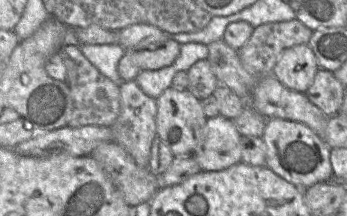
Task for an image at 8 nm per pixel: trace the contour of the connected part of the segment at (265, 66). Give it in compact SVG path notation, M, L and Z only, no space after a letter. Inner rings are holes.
M296 18L285 22L262 24L237 50L244 68L252 74L272 73L281 54L288 48L308 44L313 31Z

